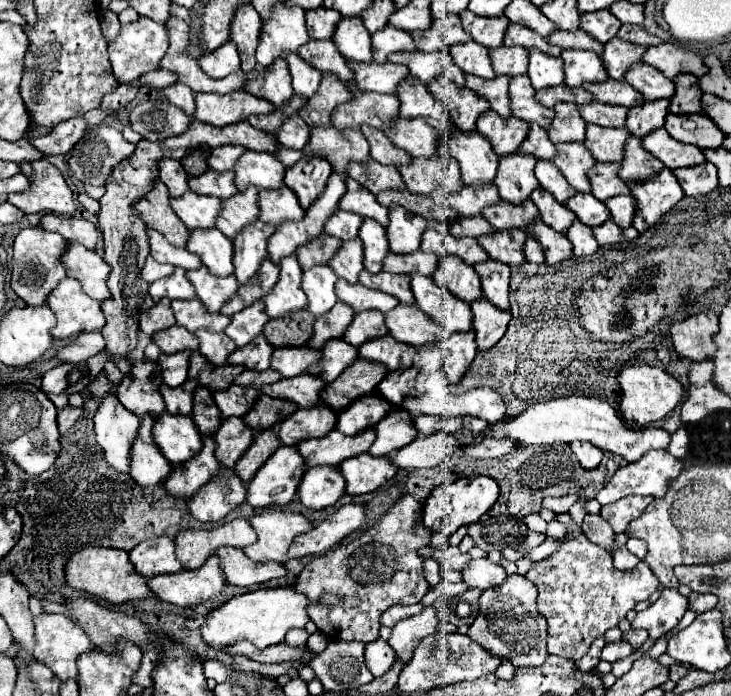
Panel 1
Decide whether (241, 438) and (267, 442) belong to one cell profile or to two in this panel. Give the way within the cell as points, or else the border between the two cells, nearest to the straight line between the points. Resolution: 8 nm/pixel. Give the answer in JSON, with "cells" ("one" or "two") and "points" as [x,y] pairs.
{"cells":"two","points":[[234,468],[240,457],[246,453],[254,442],[256,433]]}

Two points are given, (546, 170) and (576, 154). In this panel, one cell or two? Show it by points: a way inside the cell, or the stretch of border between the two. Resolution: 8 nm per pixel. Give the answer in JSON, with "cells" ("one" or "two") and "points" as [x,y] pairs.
{"cells":"two","points":[[553,161],[559,172],[577,192]]}

